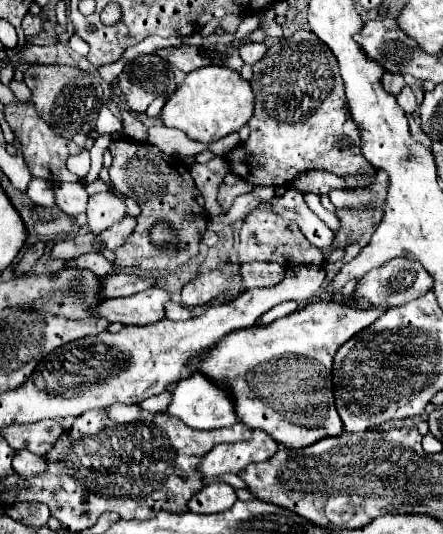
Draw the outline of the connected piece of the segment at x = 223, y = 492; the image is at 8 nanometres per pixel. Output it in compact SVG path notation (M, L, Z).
M211 483L203 487L193 499L187 503L191 513L221 513L233 507L237 501L235 489L227 483Z

